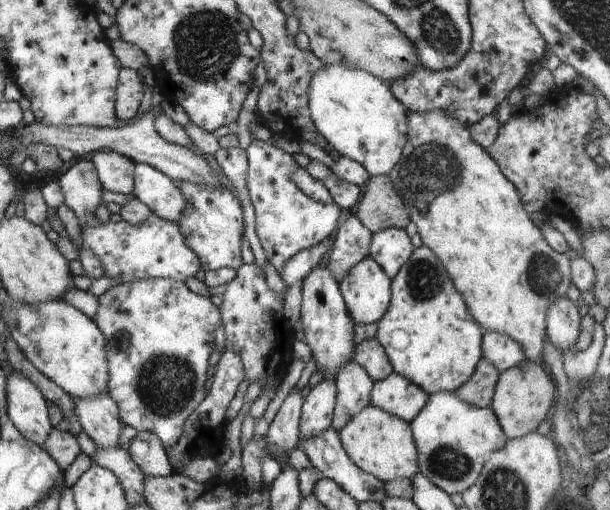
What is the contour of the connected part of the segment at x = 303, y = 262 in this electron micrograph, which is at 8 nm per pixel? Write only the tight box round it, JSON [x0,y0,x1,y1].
[279,238,329,288]

